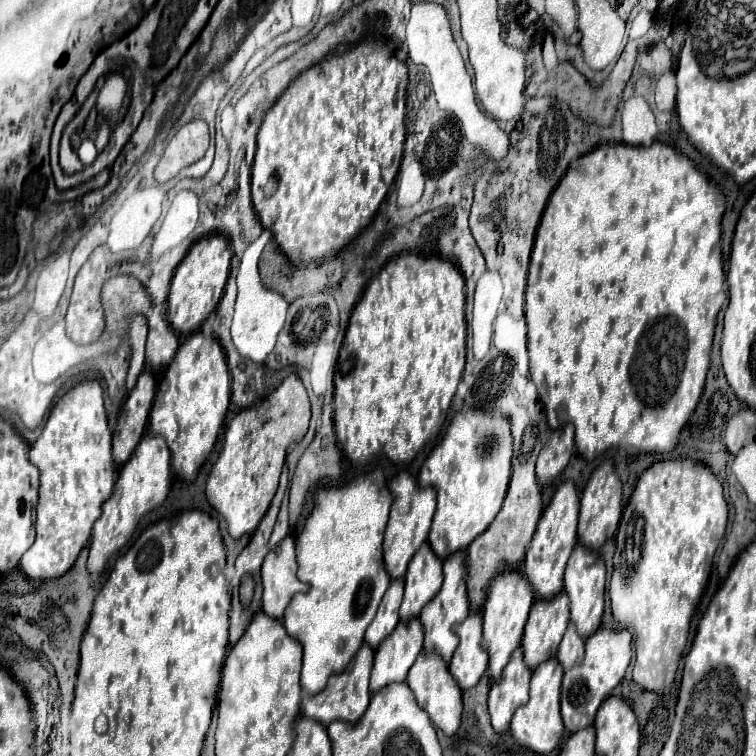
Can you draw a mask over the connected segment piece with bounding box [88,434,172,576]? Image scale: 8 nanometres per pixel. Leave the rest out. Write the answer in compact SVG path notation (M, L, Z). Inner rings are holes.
M146 434L136 446L130 460L120 468L120 476L114 484L114 492L110 500L102 506L102 516L94 522L90 556L88 556L88 572L92 576L102 574L108 558L118 552L134 534L138 522L156 506L160 506L170 490L172 470L170 470L170 452L164 438Z

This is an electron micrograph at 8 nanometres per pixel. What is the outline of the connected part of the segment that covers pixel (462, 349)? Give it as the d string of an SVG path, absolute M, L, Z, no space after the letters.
M400 254L362 292L334 374L334 430L352 464L366 464L378 454L386 454L392 462L410 462L426 442L440 434L466 364L464 284L464 276L448 260Z

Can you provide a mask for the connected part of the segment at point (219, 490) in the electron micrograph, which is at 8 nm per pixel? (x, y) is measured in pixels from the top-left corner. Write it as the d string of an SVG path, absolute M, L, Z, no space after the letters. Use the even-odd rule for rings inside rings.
M288 376L260 404L242 410L224 432L224 448L212 466L206 498L224 516L232 538L252 534L264 518L280 480L284 458L304 436L310 420L310 402L302 380Z

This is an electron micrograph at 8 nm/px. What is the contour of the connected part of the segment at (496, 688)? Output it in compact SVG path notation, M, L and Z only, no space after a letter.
M518 648L508 666L504 668L504 678L490 688L488 710L492 716L494 732L504 734L510 728L510 720L518 706L528 702L528 684L530 684L530 668L524 664L522 650Z

